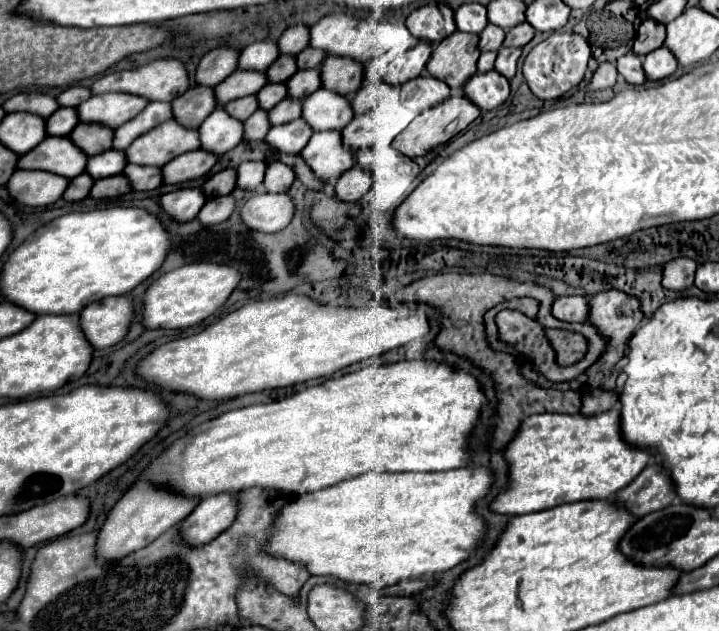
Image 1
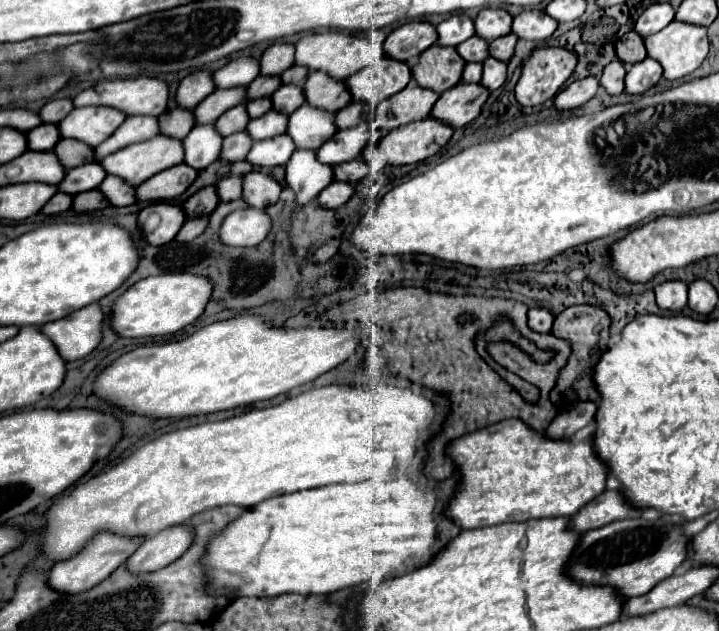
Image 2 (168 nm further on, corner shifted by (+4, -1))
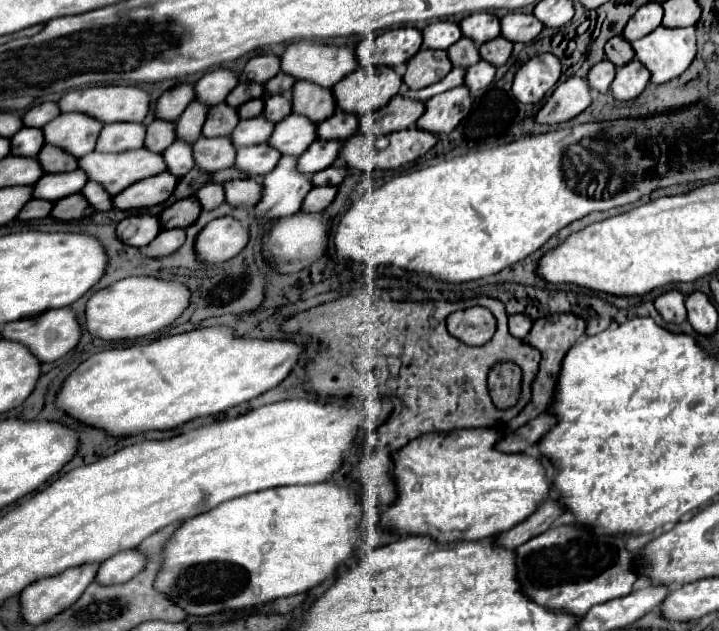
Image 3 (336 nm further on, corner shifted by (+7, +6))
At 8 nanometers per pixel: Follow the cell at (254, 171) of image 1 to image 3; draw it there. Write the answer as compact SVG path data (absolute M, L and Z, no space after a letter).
M207 183L195 195L197 195L203 211L215 209L225 201L225 193L223 193L223 185L221 183Z

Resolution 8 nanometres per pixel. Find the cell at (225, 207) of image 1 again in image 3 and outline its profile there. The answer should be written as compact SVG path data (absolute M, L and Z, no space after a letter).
M165 229L163 233L159 233L145 249L143 253L147 257L163 257L163 255L171 255L175 249L179 249L179 245L183 245L185 241L185 229Z

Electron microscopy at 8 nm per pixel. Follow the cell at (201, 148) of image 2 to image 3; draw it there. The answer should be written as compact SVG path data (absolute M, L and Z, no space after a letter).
M175 141L163 153L163 157L167 161L167 169L173 175L183 177L185 173L189 173L195 167L195 157L191 157L191 147L193 147L193 143L189 143L189 141Z

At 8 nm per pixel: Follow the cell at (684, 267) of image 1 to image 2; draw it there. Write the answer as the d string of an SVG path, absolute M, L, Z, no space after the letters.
M678 280L664 282L654 292L656 292L656 304L662 310L680 312L688 302L688 286L684 282L678 282Z

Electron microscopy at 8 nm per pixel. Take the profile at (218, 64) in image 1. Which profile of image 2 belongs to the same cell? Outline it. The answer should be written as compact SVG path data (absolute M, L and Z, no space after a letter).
M192 72L188 74L178 90L176 90L176 104L180 108L186 110L194 110L194 106L200 104L200 100L204 100L208 94L214 92L214 82L212 82L212 74L210 72Z

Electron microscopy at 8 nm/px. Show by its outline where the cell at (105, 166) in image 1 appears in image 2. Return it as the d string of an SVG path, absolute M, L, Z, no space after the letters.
M82 164L82 168L72 168L70 172L64 174L62 182L58 184L58 192L76 196L80 192L88 192L88 190L96 190L102 180L106 178L106 172L102 172L102 168L98 168L98 164Z

